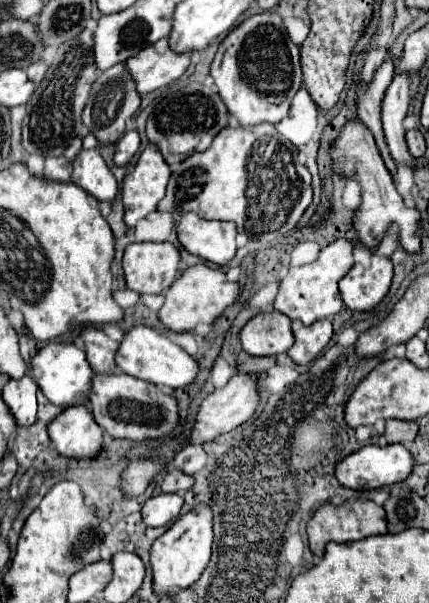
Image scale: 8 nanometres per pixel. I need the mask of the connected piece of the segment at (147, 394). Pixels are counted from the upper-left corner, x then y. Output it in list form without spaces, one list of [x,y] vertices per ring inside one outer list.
[[[125,373],[95,375],[93,395],[89,395],[89,403],[95,421],[115,439],[159,439],[171,435],[179,425],[179,407],[173,395],[165,393],[153,383],[145,383]]]

